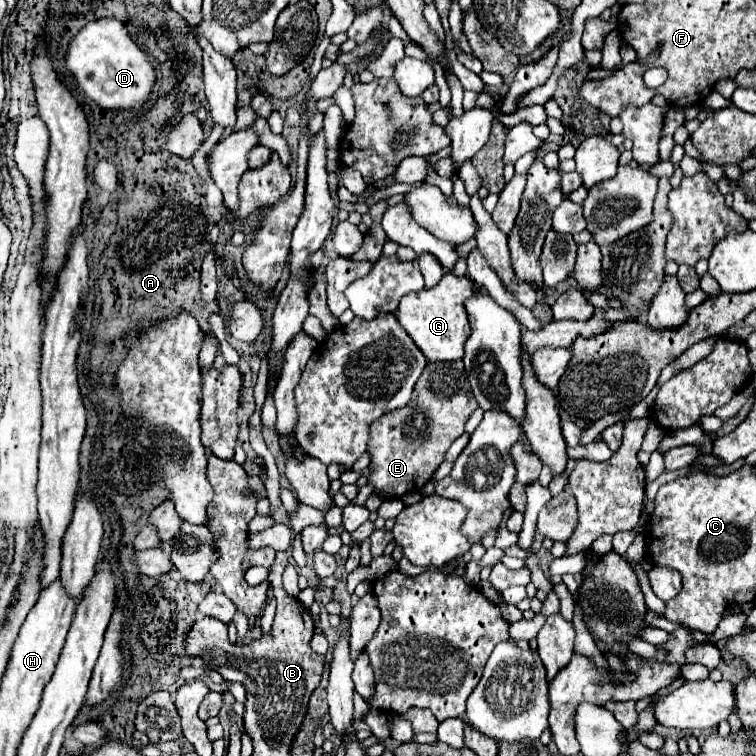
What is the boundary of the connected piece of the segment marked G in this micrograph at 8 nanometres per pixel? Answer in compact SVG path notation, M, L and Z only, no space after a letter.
M446 272L434 288L412 292L410 296L404 296L404 300L400 302L396 318L430 362L462 360L464 344L470 336L470 322L464 302L472 298L476 290L478 284L470 276L454 276L452 272Z

